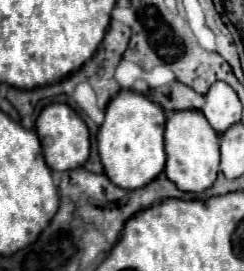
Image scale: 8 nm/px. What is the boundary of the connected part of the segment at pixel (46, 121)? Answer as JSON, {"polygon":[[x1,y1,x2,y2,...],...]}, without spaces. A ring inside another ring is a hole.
{"polygon":[[49,104,47,108,43,108,43,112,39,114,39,118,35,122,35,130,37,130,37,136,43,146,45,162,51,170,75,170,87,162,89,146,91,146,89,128,79,118,79,114,73,108,69,108,67,104]]}

